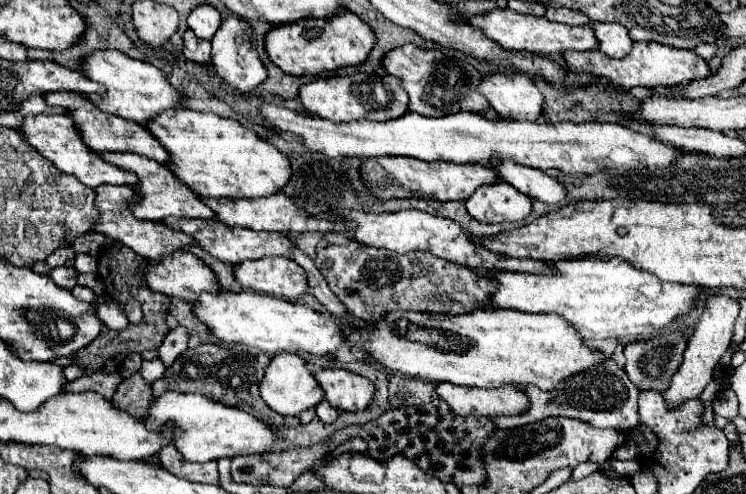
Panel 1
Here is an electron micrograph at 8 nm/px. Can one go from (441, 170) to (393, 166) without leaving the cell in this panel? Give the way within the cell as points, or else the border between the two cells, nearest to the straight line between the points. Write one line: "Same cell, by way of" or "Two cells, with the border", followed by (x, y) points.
Same cell, by way of (408, 171)

